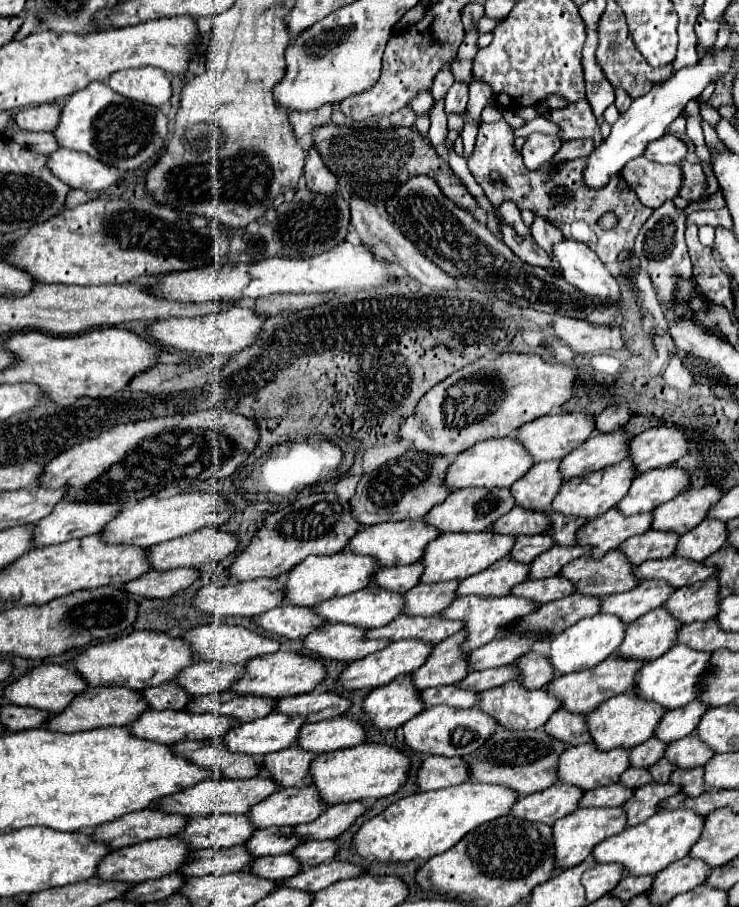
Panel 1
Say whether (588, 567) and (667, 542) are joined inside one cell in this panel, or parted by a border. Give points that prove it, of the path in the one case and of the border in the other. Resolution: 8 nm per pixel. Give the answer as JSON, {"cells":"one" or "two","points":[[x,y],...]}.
{"cells":"two","points":[[619,548],[620,552],[622,552],[622,554],[625,554],[626,558],[629,558],[629,561],[635,567]]}

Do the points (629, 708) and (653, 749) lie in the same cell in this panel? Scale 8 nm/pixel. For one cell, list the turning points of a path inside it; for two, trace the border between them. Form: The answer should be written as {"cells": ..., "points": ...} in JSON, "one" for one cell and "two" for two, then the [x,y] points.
{"cells":"two","points":[[630,748],[636,747],[637,745],[641,745],[641,743],[649,741],[649,739],[652,739],[654,736]]}

